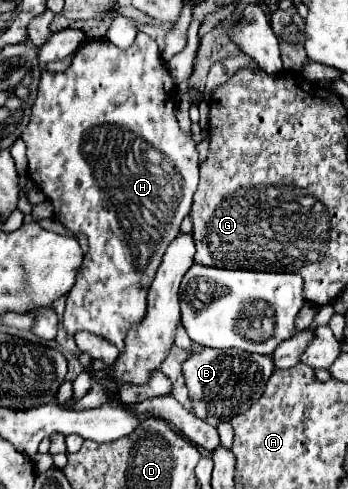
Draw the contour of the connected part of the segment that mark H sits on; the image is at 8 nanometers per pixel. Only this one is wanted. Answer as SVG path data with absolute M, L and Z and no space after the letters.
M138 33L136 41L128 49L120 49L120 47L112 45L110 41L88 41L76 51L72 65L64 73L52 73L46 69L42 71L42 79L40 79L40 87L38 87L38 99L34 101L30 123L28 123L26 131L22 133L22 139L28 147L28 173L30 173L32 181L52 201L56 219L60 223L64 219L64 227L68 231L84 233L88 237L88 245L90 245L88 253L86 253L86 261L82 263L82 267L78 271L74 289L66 297L66 309L64 309L62 325L64 325L66 333L70 333L70 335L76 335L78 331L96 333L96 335L108 339L110 343L114 343L118 347L118 351L122 351L122 347L124 347L126 331L130 331L130 327L138 325L140 319L146 317L146 295L148 295L150 283L154 281L154 275L156 275L156 269L158 269L160 259L164 255L164 249L174 239L174 235L178 235L182 219L190 213L192 195L194 195L196 185L198 185L196 143L190 137L186 137L178 127L178 119L174 113L176 103L170 95L170 89L174 89L174 81L172 81L164 61L160 59L160 49L158 49L156 41L152 37L148 37L146 33Z

